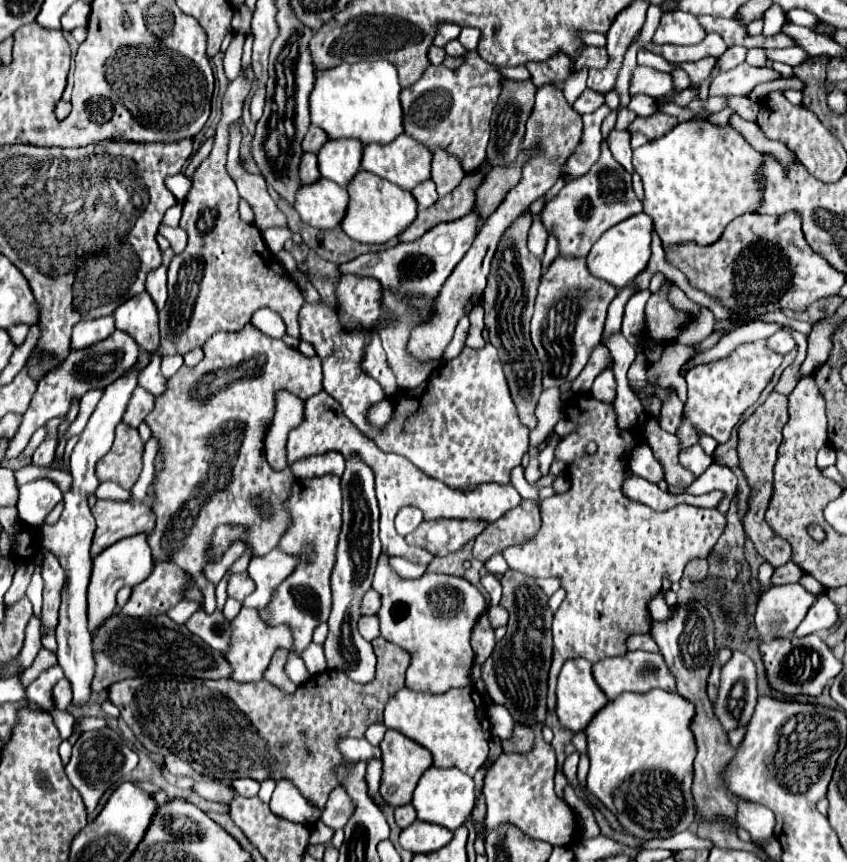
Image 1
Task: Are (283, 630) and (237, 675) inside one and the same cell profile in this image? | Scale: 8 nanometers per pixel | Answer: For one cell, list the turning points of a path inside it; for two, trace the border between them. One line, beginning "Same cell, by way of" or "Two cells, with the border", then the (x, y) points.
Same cell, by way of (253, 655)

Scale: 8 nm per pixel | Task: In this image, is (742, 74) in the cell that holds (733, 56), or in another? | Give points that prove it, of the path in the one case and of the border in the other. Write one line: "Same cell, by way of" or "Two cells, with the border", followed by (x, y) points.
Two cells, with the border (720, 72), (730, 71), (731, 69), (737, 67), (737, 65), (740, 65), (741, 63), (745, 62)

